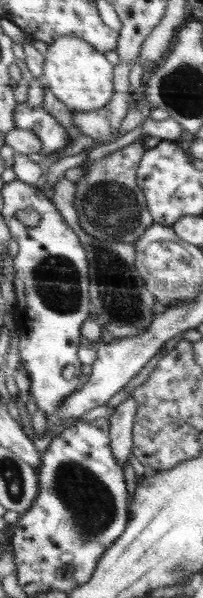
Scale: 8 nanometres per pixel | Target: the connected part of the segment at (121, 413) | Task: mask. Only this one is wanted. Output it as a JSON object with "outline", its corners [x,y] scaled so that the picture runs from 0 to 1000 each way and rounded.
{"outline":[[[640,664],[571,681],[567,691],[537,701],[547,759],[596,784],[616,784],[640,773],[635,761],[660,751],[650,712],[675,681],[680,676]]]}

